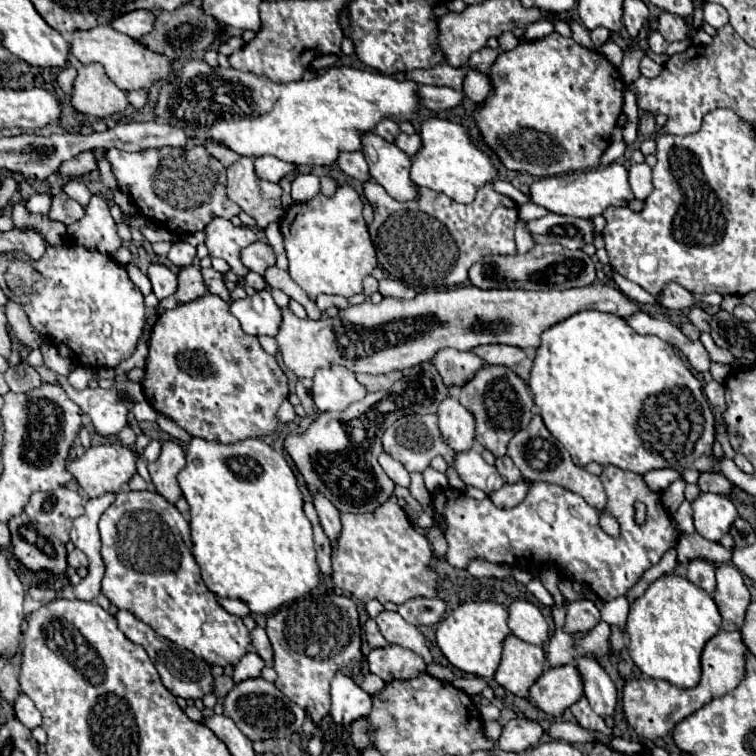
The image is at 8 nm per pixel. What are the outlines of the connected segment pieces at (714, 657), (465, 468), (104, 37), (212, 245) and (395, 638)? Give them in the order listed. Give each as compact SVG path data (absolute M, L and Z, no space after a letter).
M718 631L702 651L702 677L696 687L682 689L664 679L626 679L622 691L622 711L626 721L644 739L654 741L664 735L670 735L676 723L704 707L714 697L732 691L744 679L744 653L746 647L738 631Z
M470 449L470 451L458 453L456 459L454 459L454 467L456 467L460 479L466 485L478 487L486 495L494 493L496 489L500 489L504 485L504 479L496 471L496 467L494 465L488 465L478 451L472 451Z
M98 25L96 29L88 29L88 31L72 31L72 41L70 41L70 49L72 55L82 63L102 63L108 77L122 89L122 91L132 91L132 89L150 89L156 81L160 81L162 77L170 75L170 61L146 47L142 47L140 43L136 43L136 39L122 35L118 31L114 31L110 25Z
M214 219L206 227L206 247L212 257L222 257L228 261L232 271L240 277L248 273L248 269L240 263L238 253L242 247L256 241L256 233L250 227L234 227L228 219Z
M382 611L376 617L376 623L380 627L380 633L386 637L386 641L390 641L394 645L402 645L406 649L412 649L412 651L420 653L426 664L431 664L434 661L430 651L428 651L428 647L426 647L426 643L424 643L422 633L414 625L406 623L400 617L400 613Z

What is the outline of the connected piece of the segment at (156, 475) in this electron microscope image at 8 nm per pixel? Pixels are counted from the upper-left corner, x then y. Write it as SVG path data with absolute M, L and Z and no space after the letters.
M174 439L162 441L160 457L148 463L148 471L152 475L156 491L170 503L174 503L182 495L176 475L184 465L186 465L186 453Z

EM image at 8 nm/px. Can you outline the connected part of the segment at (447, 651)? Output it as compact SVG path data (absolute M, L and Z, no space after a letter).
M464 603L458 609L454 609L446 619L438 623L436 629L436 643L444 657L458 667L464 673L472 673L484 679L492 679L502 653L502 641L506 635L510 635L510 629L506 625L508 611L506 607L498 603Z

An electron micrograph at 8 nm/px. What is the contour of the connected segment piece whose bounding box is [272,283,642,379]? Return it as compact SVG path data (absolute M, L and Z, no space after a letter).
M594 283L578 289L478 289L472 285L460 285L460 287L450 287L450 289L426 289L418 293L414 299L394 299L394 297L384 297L380 305L374 305L370 301L364 301L362 305L350 305L348 309L340 311L336 317L324 319L324 321L310 321L310 319L298 319L290 307L288 307L288 295L282 293L280 289L272 291L272 297L276 305L282 309L284 321L282 329L276 337L280 345L280 353L284 359L284 365L298 377L314 377L314 371L320 367L332 367L332 365L342 365L352 373L370 373L370 375L380 375L380 373L390 373L394 369L408 369L414 365L420 365L424 361L430 361L440 349L452 347L458 351L468 351L478 345L488 345L488 343L502 343L502 345L514 345L522 349L536 349L540 345L540 335L544 329L552 327L558 321L568 319L574 313L586 311L586 309L596 309L604 313L614 313L622 319L630 317L632 313L642 311L642 307L628 299L620 289L604 283Z

